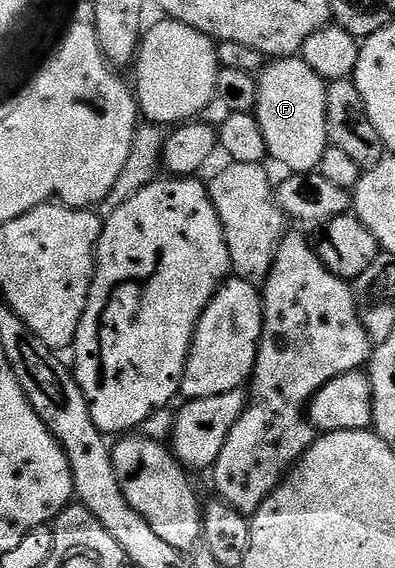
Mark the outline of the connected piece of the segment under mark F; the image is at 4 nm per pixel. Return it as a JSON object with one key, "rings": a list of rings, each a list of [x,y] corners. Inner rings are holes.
{"rings":[[[300,56],[271,61],[257,75],[258,109],[256,117],[264,132],[266,153],[275,158],[290,174],[317,171],[324,152],[331,145],[326,111],[328,83]],[[270,66],[270,67],[269,67]]]}

